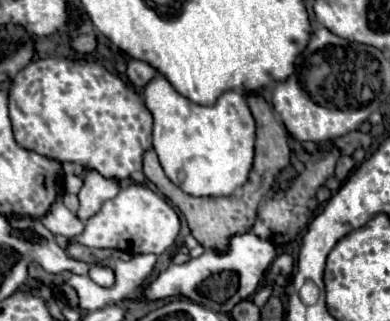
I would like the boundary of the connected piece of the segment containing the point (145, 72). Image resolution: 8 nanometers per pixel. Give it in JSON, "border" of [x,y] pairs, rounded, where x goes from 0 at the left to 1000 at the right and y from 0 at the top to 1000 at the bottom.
{"border":[[[349,184],[328,190],[323,240],[328,240],[328,252],[333,252],[344,271],[369,271],[395,234],[400,234],[400,221],[395,221],[379,196],[369,196],[369,190],[349,190]]]}

